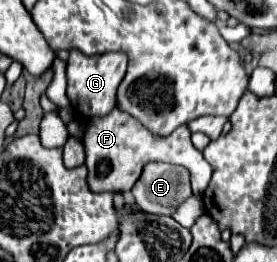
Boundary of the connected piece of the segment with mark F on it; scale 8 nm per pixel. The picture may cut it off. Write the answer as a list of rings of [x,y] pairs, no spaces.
[[[118,104],[106,116],[88,118],[88,116],[76,114],[76,120],[82,124],[82,130],[84,130],[82,144],[86,152],[88,184],[94,192],[104,192],[104,190],[128,192],[134,186],[134,182],[140,178],[144,164],[154,162],[154,160],[188,168],[192,174],[192,190],[196,196],[202,196],[204,188],[210,182],[212,168],[204,160],[202,152],[192,146],[188,126],[180,126],[176,128],[176,132],[168,136],[152,136],[152,132],[148,132],[138,120],[132,120],[128,112],[120,112]]]

